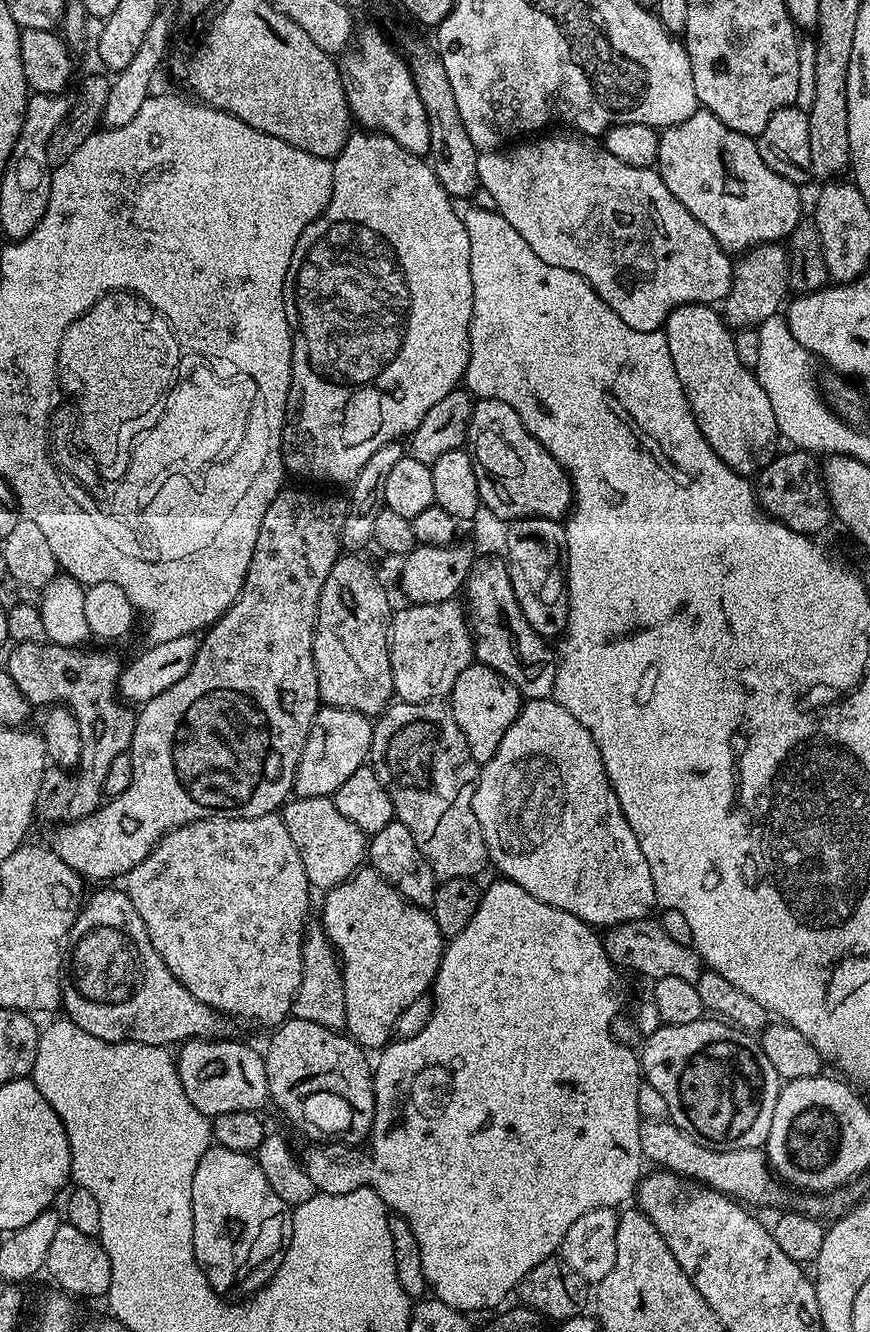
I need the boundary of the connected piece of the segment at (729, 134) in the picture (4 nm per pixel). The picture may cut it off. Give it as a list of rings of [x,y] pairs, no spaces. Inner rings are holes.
[[[697,110],[686,122],[660,132],[656,168],[666,182],[666,190],[714,234],[729,254],[743,254],[757,244],[783,241],[802,219],[801,189],[762,162],[753,137],[730,130],[709,112]]]

